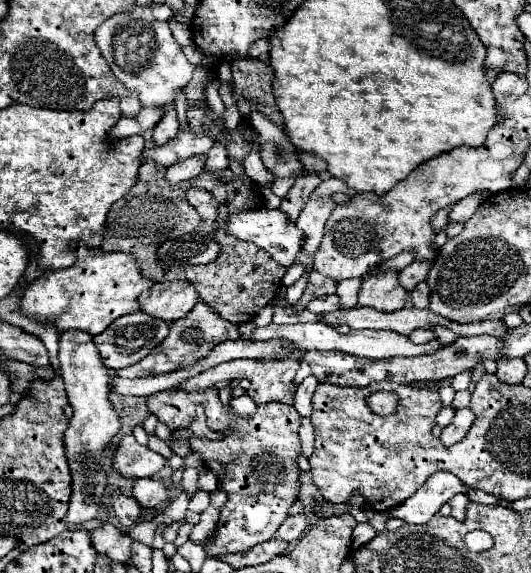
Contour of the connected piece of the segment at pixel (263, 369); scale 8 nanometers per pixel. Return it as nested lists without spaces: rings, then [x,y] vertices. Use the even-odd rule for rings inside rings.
[[[297,350],[297,352],[291,352],[289,356],[285,358],[279,358],[279,360],[231,360],[227,364],[219,364],[217,368],[209,368],[209,372],[203,372],[201,376],[195,376],[193,380],[185,380],[185,384],[179,384],[179,388],[189,388],[189,392],[199,392],[199,390],[205,390],[209,386],[215,386],[223,380],[241,380],[241,378],[247,378],[251,382],[251,388],[249,388],[249,396],[253,402],[283,402],[283,404],[293,404],[293,394],[297,390],[297,386],[293,384],[295,382],[295,374],[297,374],[297,368],[299,368],[299,358],[303,356],[305,352],[303,350]]]

